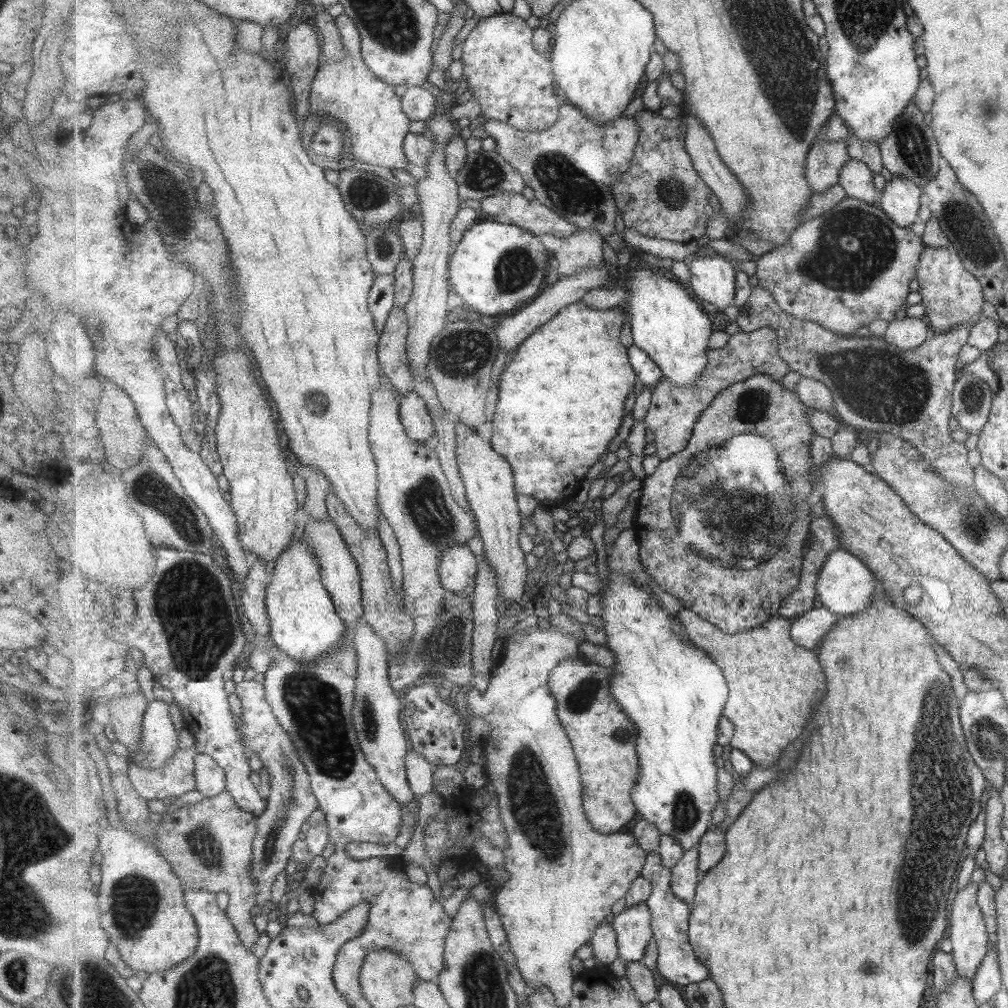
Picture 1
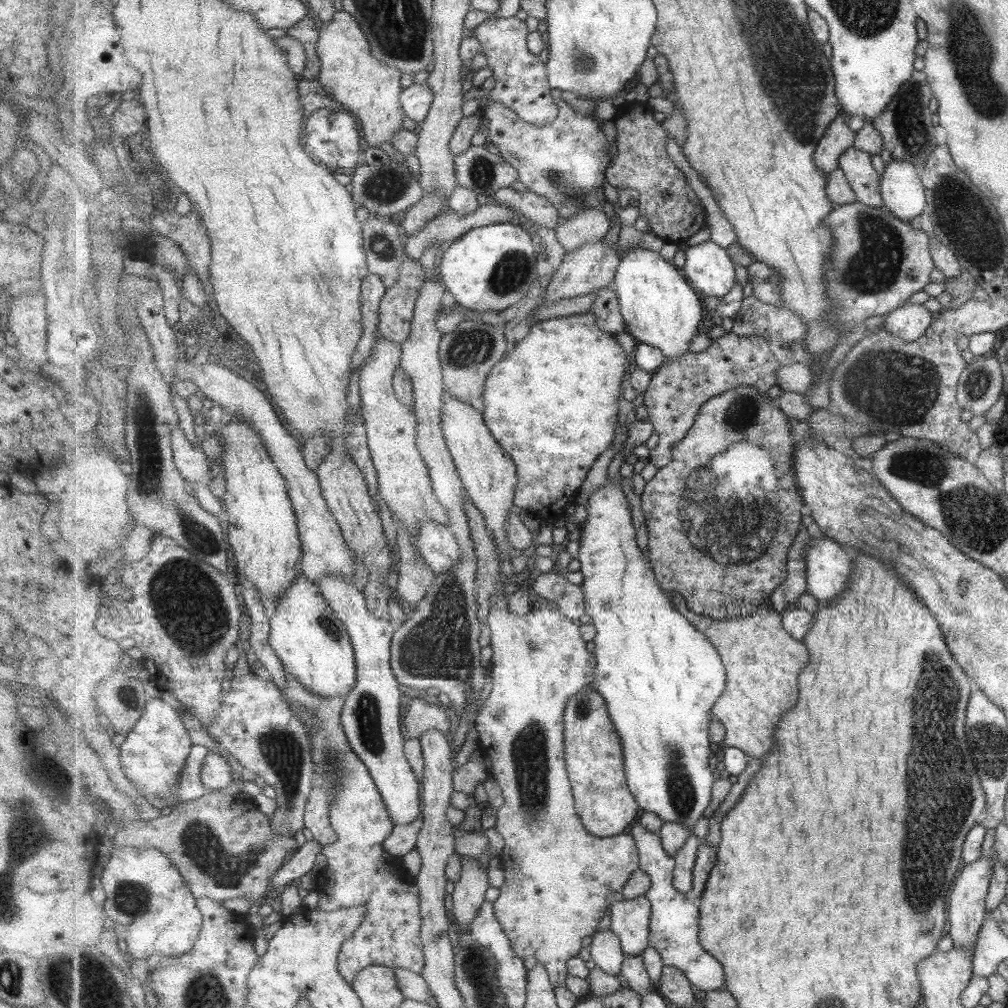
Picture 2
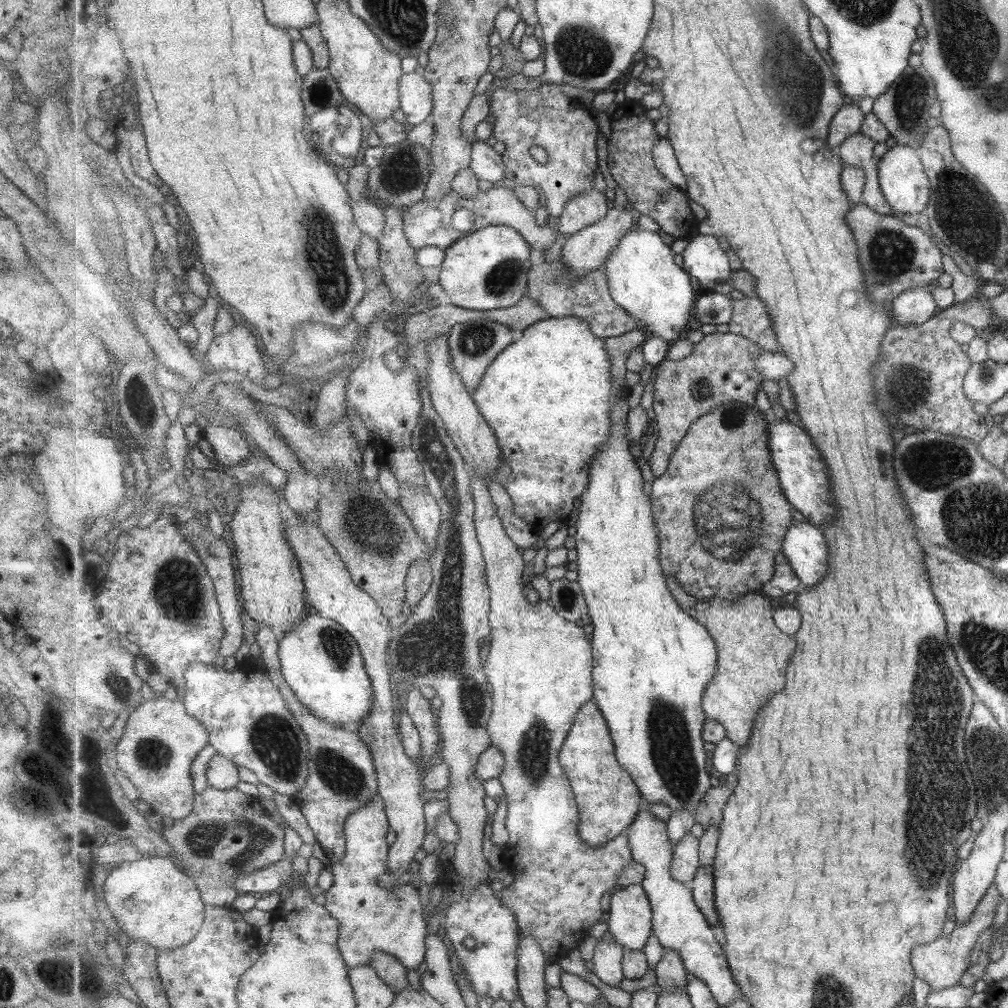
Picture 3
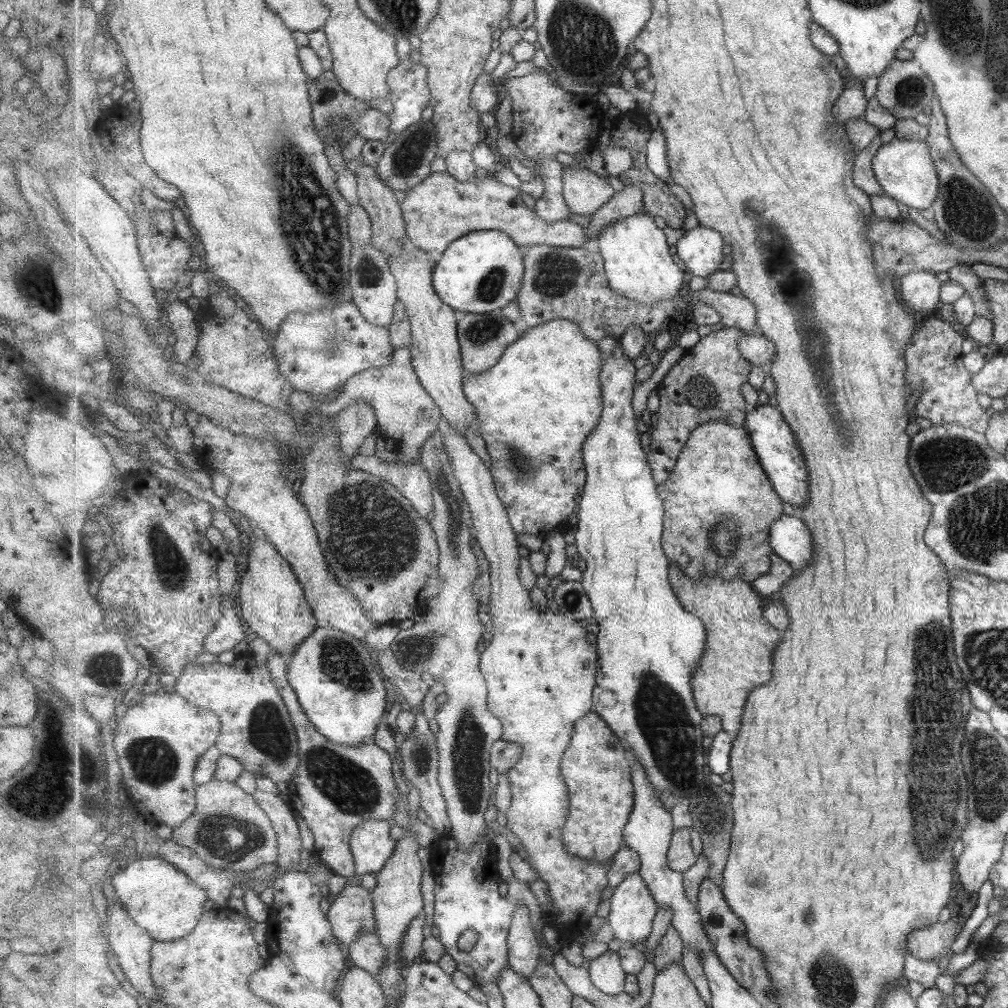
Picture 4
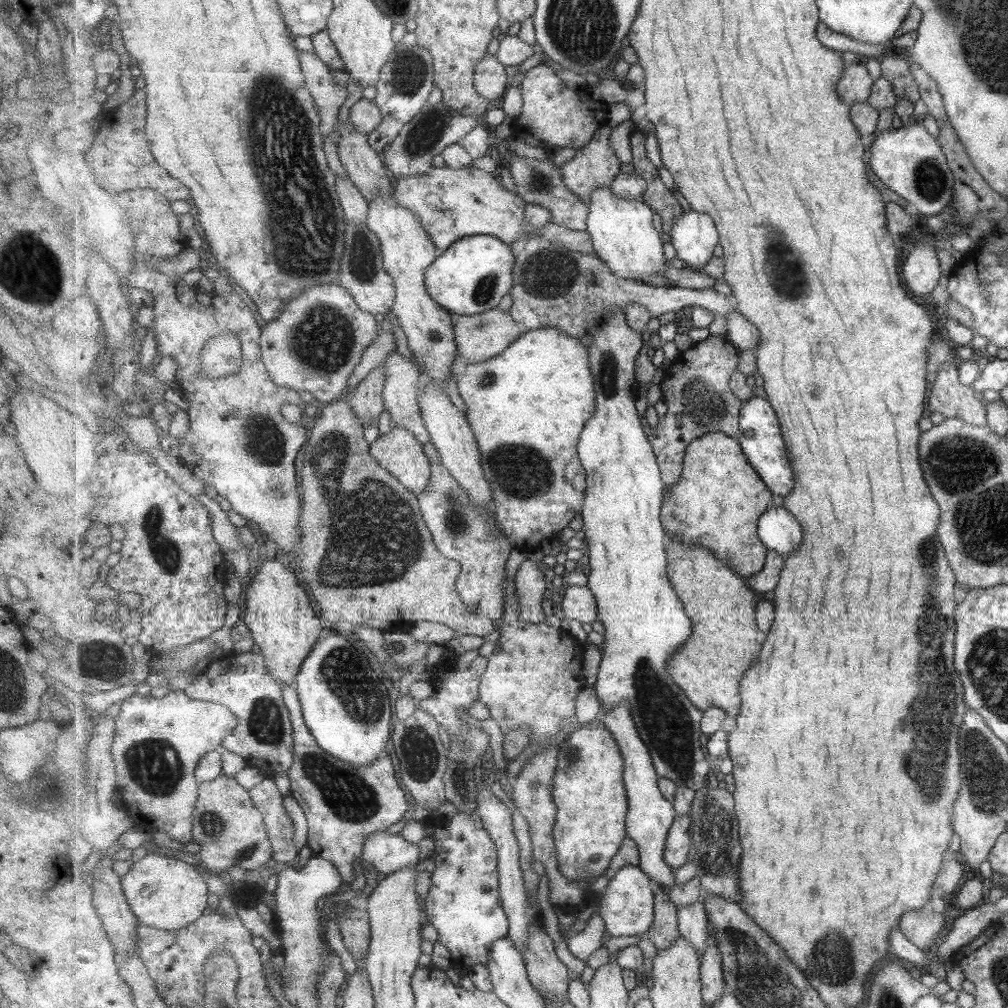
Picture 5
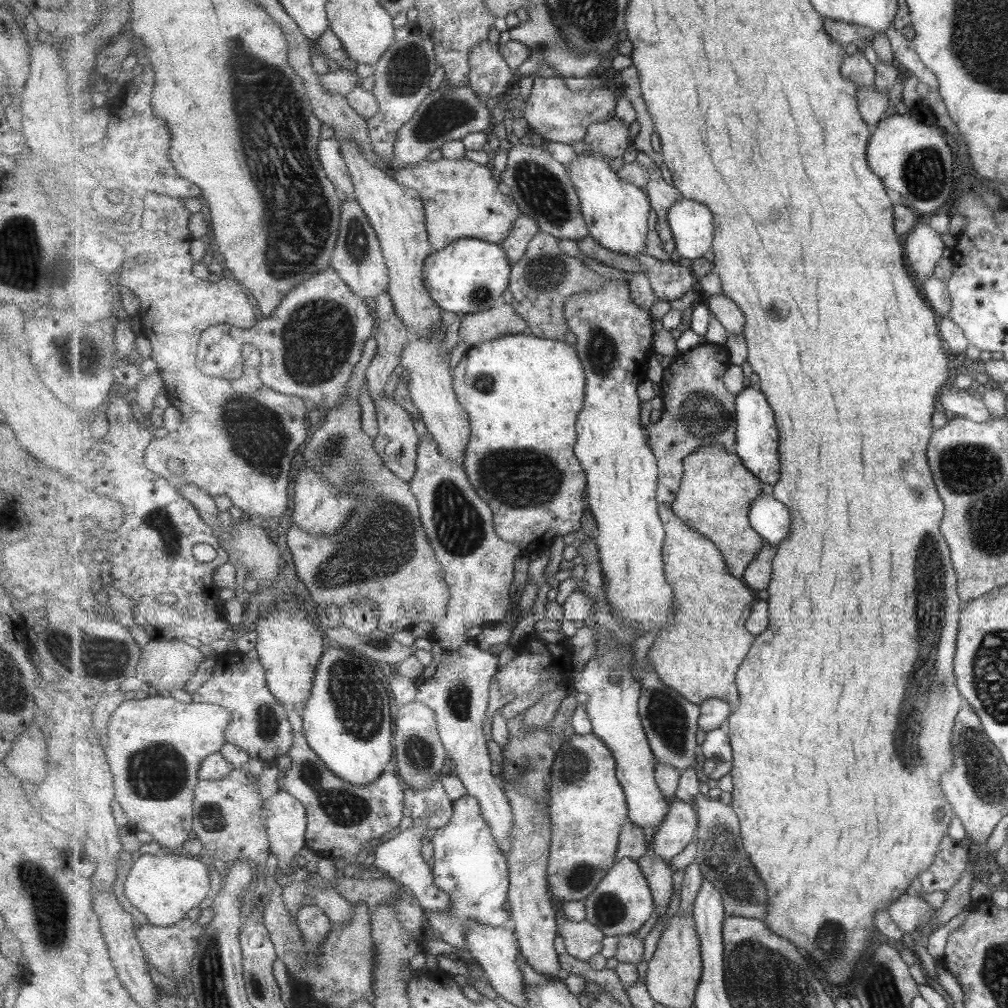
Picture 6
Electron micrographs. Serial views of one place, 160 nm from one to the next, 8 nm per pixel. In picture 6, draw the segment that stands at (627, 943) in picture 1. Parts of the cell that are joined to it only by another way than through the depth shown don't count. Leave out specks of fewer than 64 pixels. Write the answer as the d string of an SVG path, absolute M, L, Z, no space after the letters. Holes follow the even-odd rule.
M623 858L607 873L594 893L586 898L587 921L603 930L606 936L631 935L645 926L656 909L650 882L633 858Z

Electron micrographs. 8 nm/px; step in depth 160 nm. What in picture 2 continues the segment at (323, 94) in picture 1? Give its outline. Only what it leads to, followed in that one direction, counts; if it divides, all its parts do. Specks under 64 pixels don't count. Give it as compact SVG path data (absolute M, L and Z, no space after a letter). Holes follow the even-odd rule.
M343 10L337 11L330 22L323 23L317 51L322 65L317 80L333 100L340 102L357 119L368 146L379 147L383 142L391 143L393 137L404 130L406 112L402 105L402 72L375 59L358 19Z

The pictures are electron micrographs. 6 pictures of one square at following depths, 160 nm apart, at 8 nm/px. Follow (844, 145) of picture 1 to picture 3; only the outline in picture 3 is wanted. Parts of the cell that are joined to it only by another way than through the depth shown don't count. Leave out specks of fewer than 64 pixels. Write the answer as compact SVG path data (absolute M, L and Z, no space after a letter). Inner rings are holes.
M847 101L845 107L835 116L830 126L830 150L837 151L848 137L857 134L866 122L866 116L859 104Z

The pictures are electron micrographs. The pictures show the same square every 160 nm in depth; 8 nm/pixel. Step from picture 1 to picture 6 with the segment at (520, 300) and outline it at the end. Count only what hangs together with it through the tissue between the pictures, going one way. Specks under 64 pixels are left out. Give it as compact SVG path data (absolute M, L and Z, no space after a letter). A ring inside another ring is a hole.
M461 238L426 260L424 281L442 309L464 316L504 305L512 267L512 260L503 245L478 238Z

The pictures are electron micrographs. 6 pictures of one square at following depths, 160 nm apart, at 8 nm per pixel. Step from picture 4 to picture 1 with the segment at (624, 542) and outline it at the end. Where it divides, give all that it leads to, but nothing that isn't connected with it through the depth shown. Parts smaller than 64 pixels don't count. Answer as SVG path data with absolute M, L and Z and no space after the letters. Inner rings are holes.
M607 569L610 575L607 580L604 580L605 589L603 593L599 594L605 600L605 608L601 614L601 618L606 622L608 634L608 648L615 654L615 664L612 669L616 671L614 678L612 678L612 693L619 701L623 710L632 718L632 721L638 726L640 730L640 737L638 738L638 753L640 756L640 763L642 768L642 775L638 780L637 786L633 791L632 798L638 808L638 812L642 814L642 818L654 824L662 835L672 836L686 851L700 846L703 836L710 829L711 822L713 822L713 812L717 806L721 806L721 798L719 798L719 779L717 762L715 762L715 746L718 744L719 725L724 715L727 701L730 697L730 686L728 685L726 675L711 659L711 655L707 655L702 647L697 646L694 642L687 639L686 635L678 636L674 632L673 616L667 614L665 610L661 609L660 602L648 589L639 586L637 581L630 575L624 572L616 572L616 570Z

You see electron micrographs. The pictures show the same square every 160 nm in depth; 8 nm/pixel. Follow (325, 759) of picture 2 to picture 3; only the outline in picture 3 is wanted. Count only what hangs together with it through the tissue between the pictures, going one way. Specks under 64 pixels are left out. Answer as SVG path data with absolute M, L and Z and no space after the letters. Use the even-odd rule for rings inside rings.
M382 798L373 799L366 807L351 813L346 822L346 853L342 861L332 861L333 884L326 891L327 910L340 922L339 948L346 960L347 966L357 968L358 966L371 965L373 955L386 952L396 956L412 974L418 974L425 965L426 960L426 938L428 937L429 924L425 921L423 914L423 902L417 890L408 884L401 885L391 891L379 886L379 876L388 873L388 862L391 845L387 842L390 821L384 801Z

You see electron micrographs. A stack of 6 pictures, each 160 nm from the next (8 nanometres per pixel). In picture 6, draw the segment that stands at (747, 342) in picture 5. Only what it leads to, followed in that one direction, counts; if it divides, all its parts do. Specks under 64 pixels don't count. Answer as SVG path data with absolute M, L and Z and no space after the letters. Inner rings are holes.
M722 292L708 298L708 307L728 334L744 334L746 316L734 300Z

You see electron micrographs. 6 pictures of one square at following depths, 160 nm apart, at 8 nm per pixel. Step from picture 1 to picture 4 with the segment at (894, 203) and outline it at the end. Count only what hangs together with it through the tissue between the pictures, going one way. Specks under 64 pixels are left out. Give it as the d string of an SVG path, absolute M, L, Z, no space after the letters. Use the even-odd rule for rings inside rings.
M900 138L881 145L874 158L875 180L887 197L895 199L908 208L927 214L937 197L939 180L929 146L922 141Z

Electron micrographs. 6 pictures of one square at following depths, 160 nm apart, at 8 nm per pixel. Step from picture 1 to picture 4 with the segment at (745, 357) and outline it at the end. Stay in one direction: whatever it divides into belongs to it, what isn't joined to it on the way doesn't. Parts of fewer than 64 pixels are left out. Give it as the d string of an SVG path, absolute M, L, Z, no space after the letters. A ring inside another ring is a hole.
M727 327L701 337L699 344L687 351L657 388L659 419L651 433L648 461L659 485L674 472L691 433L703 423L728 420L731 424L746 426L749 412L742 388L749 382L754 366L740 351L739 341L743 335L740 328Z

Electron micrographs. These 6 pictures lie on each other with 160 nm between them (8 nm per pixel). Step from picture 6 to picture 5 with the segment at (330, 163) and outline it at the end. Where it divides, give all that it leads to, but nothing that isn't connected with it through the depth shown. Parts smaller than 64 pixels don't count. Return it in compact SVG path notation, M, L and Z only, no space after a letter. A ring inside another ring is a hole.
M339 178L338 194L346 214L347 224L366 224L370 204L350 178Z

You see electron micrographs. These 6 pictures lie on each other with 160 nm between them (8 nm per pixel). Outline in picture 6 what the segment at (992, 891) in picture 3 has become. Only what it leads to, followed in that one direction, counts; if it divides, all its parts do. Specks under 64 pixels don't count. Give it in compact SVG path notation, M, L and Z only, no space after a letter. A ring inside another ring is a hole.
M915 893L900 894L888 906L889 916L896 927L909 937L914 932L924 914L929 910L928 904Z

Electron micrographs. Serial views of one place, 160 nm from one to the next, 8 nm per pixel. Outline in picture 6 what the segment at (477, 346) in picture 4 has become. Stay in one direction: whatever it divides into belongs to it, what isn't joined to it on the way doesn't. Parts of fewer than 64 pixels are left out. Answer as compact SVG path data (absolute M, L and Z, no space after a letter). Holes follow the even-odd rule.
M504 303L503 306L462 316L459 337L460 340L465 340L471 349L486 341L522 334L527 327L527 320L514 306Z

